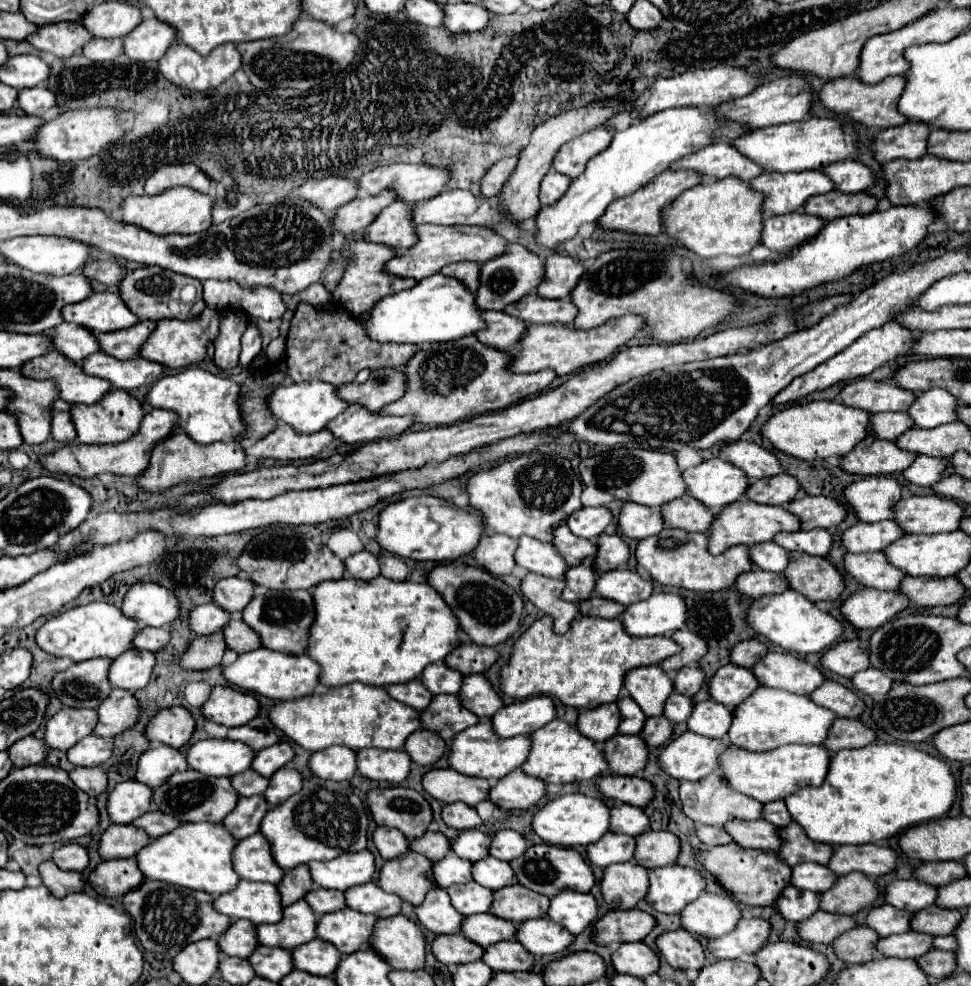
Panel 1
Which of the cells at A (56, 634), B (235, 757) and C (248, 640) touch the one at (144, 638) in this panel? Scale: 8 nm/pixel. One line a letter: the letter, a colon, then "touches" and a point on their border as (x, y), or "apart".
A: touches (133, 637)
B: apart
C: apart

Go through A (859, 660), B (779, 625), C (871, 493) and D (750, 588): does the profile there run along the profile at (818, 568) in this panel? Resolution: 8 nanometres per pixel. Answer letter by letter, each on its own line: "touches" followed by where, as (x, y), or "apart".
A: apart
B: touches (801, 594)
C: apart
D: touches (786, 579)

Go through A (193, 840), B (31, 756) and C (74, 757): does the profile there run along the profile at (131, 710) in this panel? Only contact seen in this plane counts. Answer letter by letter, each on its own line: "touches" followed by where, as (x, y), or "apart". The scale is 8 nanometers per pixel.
A: apart
B: apart
C: touches (102, 736)

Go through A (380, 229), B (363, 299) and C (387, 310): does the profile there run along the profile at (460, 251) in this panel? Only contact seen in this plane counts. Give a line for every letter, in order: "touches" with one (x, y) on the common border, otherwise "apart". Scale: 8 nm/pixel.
A: touches (414, 242)
B: touches (397, 275)
C: touches (429, 276)

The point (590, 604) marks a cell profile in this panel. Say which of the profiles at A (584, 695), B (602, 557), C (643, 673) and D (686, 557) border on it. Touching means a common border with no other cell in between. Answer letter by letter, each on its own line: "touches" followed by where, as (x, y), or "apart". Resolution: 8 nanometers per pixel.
A: touches (598, 616)
B: apart
C: apart
D: apart

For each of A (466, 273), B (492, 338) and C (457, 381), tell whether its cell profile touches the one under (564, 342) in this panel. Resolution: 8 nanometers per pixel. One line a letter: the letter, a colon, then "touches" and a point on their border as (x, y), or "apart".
A: apart
B: touches (521, 337)
C: touches (528, 372)

